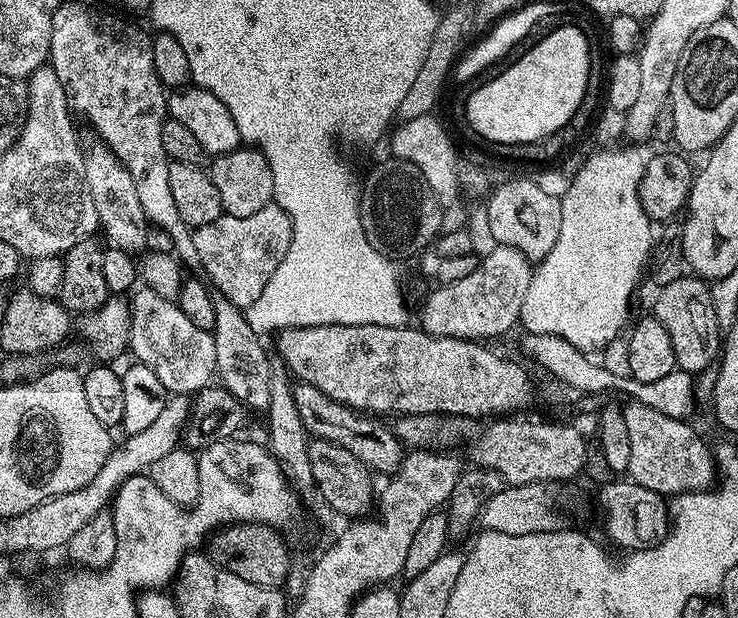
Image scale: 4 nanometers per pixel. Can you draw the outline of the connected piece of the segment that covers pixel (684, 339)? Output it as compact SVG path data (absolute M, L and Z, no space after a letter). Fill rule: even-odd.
M686 274L662 286L655 294L656 301L653 302L650 312L658 322L662 322L666 334L670 334L677 369L689 374L703 373L707 369L704 367L712 359L712 363L717 359L722 348L722 329L714 314L709 285L695 275Z

